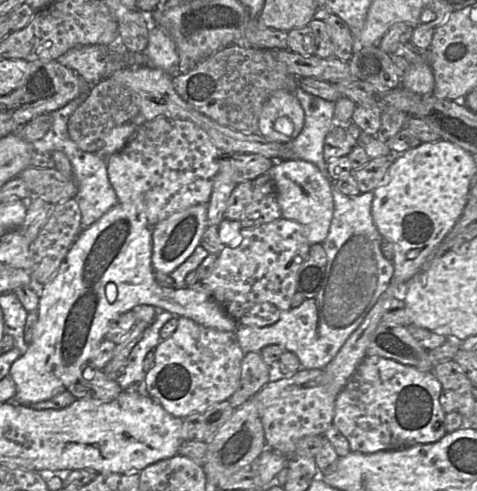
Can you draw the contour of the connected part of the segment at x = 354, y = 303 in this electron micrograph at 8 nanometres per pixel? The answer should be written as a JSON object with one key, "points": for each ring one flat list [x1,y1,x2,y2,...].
{"points":[[331,181,331,189,334,212,328,236,322,243,327,256,327,265,320,291,314,298,305,299,300,306,284,311,279,320,272,325,238,327,235,333,244,354,260,352,268,345,277,344,285,351,296,354,303,369,323,369,336,356,345,341,359,327,379,297,387,290,394,268,392,262,386,259,381,251,383,239,371,213,373,192,347,196,337,189,333,181]]}

